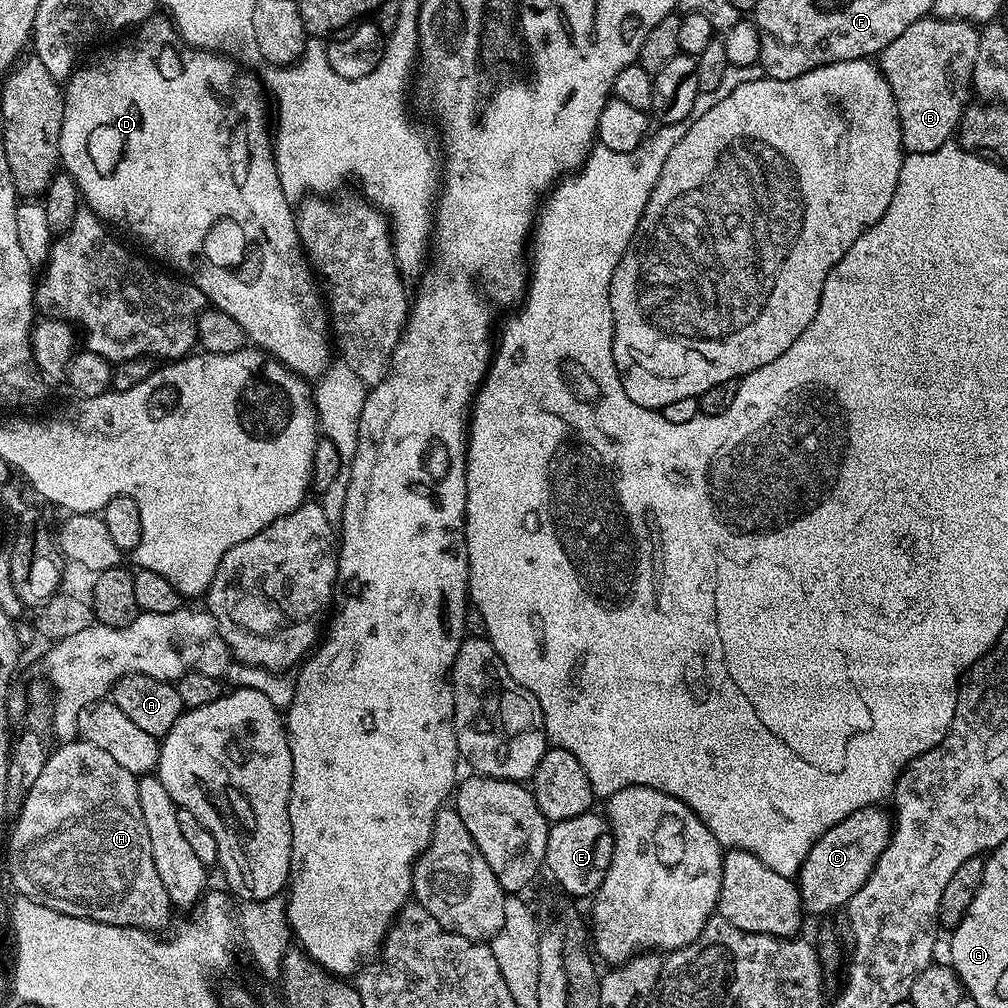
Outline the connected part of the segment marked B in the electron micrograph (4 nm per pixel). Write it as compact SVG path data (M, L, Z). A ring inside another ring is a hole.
M929 14L914 26L906 26L890 46L886 46L878 57L878 67L886 78L900 111L902 142L908 152L929 152L938 150L957 135L960 117L969 103L974 62L978 58L981 29L966 20L946 20Z

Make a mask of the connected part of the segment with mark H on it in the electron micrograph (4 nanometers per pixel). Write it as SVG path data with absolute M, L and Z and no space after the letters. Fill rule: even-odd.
M77 738L61 743L53 747L48 754L46 766L42 766L42 774L30 786L26 798L22 802L20 811L15 813L12 824L12 833L8 836L8 876L12 879L12 884L17 889L19 895L52 910L61 911L62 914L74 915L78 918L92 919L94 922L110 923L114 926L126 926L143 928L147 933L159 933L159 928L167 926L171 920L174 905L172 899L166 894L166 886L162 886L162 878L158 878L158 869L154 867L154 857L150 855L150 834L146 831L146 822L142 819L142 805L138 803L138 777L126 766L118 766L106 750L94 746L94 742Z

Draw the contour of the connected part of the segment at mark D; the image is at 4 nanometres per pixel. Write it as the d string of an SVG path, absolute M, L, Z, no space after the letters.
M153 14L151 18L144 21L143 24L135 29L134 35L136 35L136 37L134 37L129 44L124 44L121 48L116 48L113 52L106 53L101 60L96 60L93 64L86 65L85 68L84 65L77 67L76 71L68 77L66 83L63 85L64 113L62 114L62 134L60 135L60 164L62 165L63 171L71 174L74 178L74 182L78 186L83 203L87 205L91 211L95 212L105 224L111 226L113 229L119 230L119 228L121 228L122 231L129 232L132 236L137 236L158 259L165 260L165 262L169 264L167 267L171 269L173 273L191 280L194 286L198 286L198 290L202 290L205 301L207 301L211 307L222 310L226 314L230 314L230 318L234 318L234 322L238 322L238 326L242 326L245 337L247 337L255 347L261 348L263 352L267 352L269 356L273 356L276 360L281 360L291 372L297 372L298 375L303 376L305 380L309 382L315 381L327 371L330 365L330 358L328 358L328 344L330 348L330 317L326 307L325 297L318 287L317 277L314 275L313 269L309 265L308 257L304 255L300 247L300 235L296 229L296 214L293 205L286 198L286 194L282 194L282 182L278 182L274 140L270 135L270 116L268 120L268 112L264 109L263 102L260 101L260 88L262 92L261 81L259 84L258 81L248 77L246 73L240 72L239 66L232 61L232 58L221 54L219 51L192 47L192 45L188 44L180 37L179 32L176 31L176 25L172 23L167 15Z

